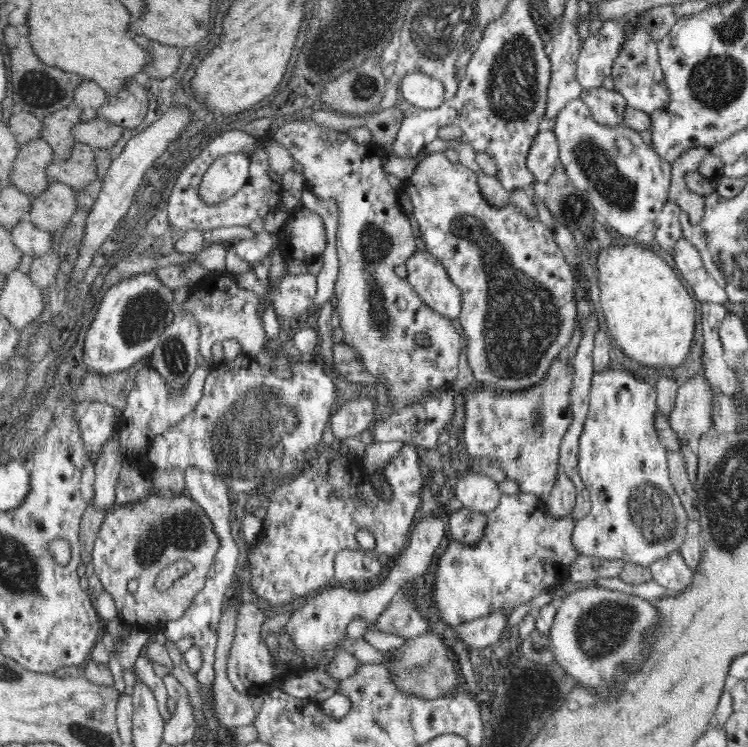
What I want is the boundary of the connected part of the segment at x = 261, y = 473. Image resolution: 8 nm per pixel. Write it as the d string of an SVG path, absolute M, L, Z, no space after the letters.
M291 353L289 357L291 360L288 363L290 363L290 369L292 369L293 372L292 379L278 379L278 377L272 375L271 367L266 365L261 366L250 358L244 358L236 364L213 366L204 384L202 399L196 405L196 408L184 416L175 427L170 427L167 431L160 434L160 436L153 438L153 441L150 443L148 459L154 464L154 469L164 471L170 470L170 466L172 466L172 468L179 468L185 472L188 467L196 467L201 471L219 475L228 486L228 490L234 490L236 492L243 489L246 491L249 489L254 490L257 488L257 485L262 485L265 481L276 481L280 478L283 480L288 479L292 475L296 475L298 472L303 471L304 464L308 462L310 456L314 454L316 446L318 446L319 442L322 440L322 433L330 420L330 408L332 408L337 401L337 396L334 382L332 382L333 376L331 376L331 374L326 374L322 368L322 364L316 363L315 361L302 361L299 356L294 353Z

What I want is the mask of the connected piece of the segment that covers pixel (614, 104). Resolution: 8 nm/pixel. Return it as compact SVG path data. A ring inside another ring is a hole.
M605 87L584 89L581 99L589 106L592 117L600 124L623 124L623 112L627 106L625 98L615 89L607 90Z

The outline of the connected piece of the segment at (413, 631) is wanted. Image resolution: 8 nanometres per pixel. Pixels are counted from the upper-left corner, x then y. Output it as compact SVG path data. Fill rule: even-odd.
M402 593L390 601L388 608L379 614L374 624L382 632L406 639L430 631L429 622L420 616L408 595Z

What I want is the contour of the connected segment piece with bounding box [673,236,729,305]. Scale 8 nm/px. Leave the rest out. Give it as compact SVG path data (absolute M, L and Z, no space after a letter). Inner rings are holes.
M680 237L674 246L674 261L680 276L692 286L696 299L702 303L726 304L729 301L726 291L705 270L699 251L687 240Z

